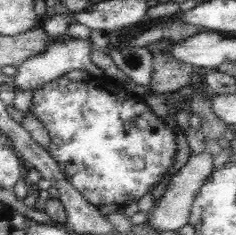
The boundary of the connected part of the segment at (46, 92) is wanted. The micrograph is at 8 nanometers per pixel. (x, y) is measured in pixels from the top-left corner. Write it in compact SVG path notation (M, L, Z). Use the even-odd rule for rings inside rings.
M65 76L31 93L30 112L49 130L49 154L67 180L93 205L131 204L167 179L175 159L175 131L129 92L119 95Z

